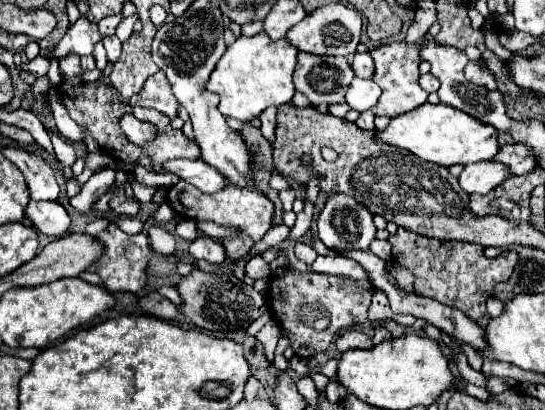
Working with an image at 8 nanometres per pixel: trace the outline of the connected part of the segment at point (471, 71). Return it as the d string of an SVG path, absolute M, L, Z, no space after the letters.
M467 61L467 65L465 65L465 79L469 83L473 83L473 85L487 87L489 91L495 89L495 75L487 67L481 67L477 61Z

